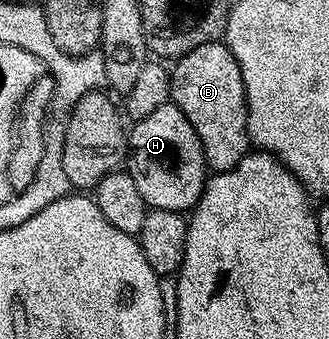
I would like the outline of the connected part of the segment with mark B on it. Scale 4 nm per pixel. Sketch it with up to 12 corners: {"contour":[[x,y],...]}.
{"contour":[[226,42],[174,60],[170,102],[212,172],[249,154],[247,98]]}

